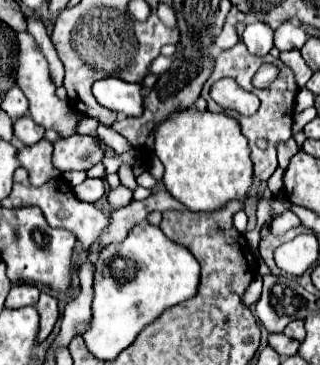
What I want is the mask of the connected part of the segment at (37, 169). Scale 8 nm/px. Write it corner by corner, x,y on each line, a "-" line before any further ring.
41,139
37,145
23,147
17,153
17,159
19,159
21,167
25,167
27,173
29,173
31,185
39,187
39,185
47,183
49,179
61,175
57,169
53,169
51,153
53,153
53,145
47,139

